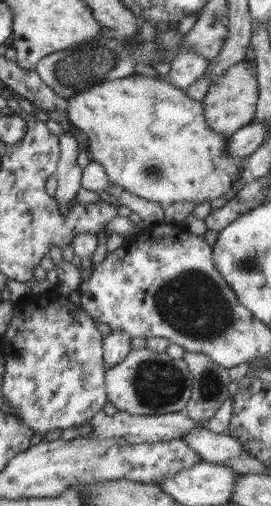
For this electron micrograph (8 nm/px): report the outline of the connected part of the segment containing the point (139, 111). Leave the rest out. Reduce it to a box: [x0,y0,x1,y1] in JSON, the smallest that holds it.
[66,74,247,205]

